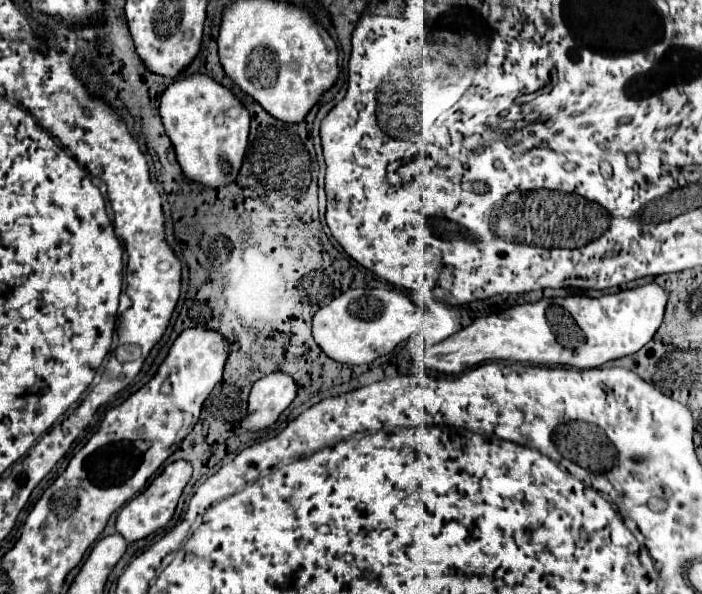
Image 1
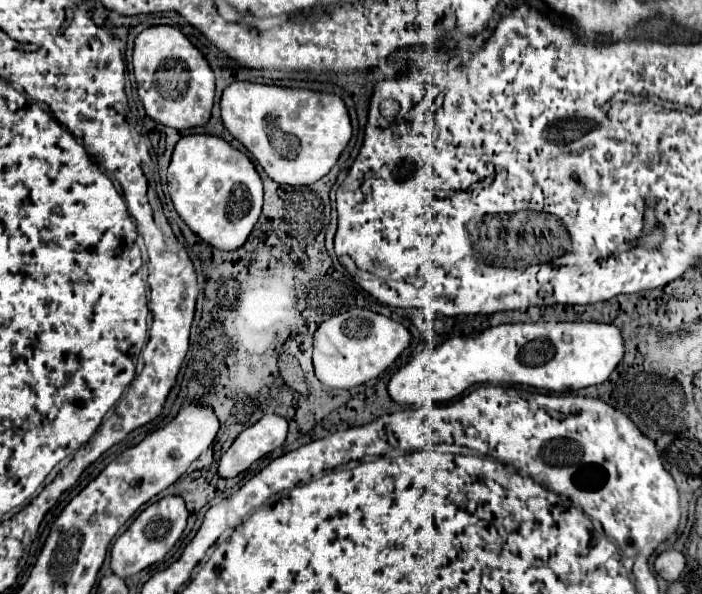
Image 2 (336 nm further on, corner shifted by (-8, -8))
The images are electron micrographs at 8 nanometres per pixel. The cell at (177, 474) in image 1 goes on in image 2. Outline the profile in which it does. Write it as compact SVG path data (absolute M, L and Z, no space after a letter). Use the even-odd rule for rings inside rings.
M163 497L161 501L149 505L145 511L139 513L139 517L131 523L131 527L117 537L117 541L111 547L111 569L119 577L131 577L149 565L161 563L165 555L173 549L173 545L179 541L181 533L187 527L189 511L181 497Z

